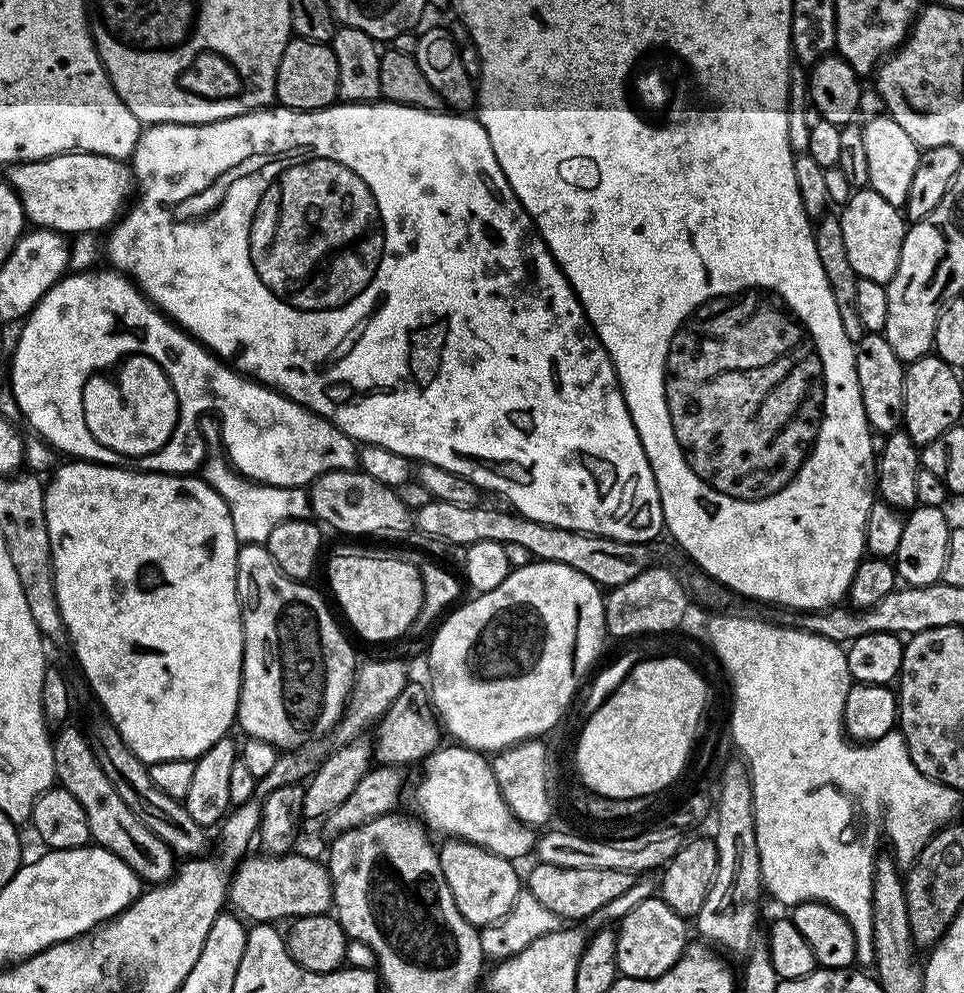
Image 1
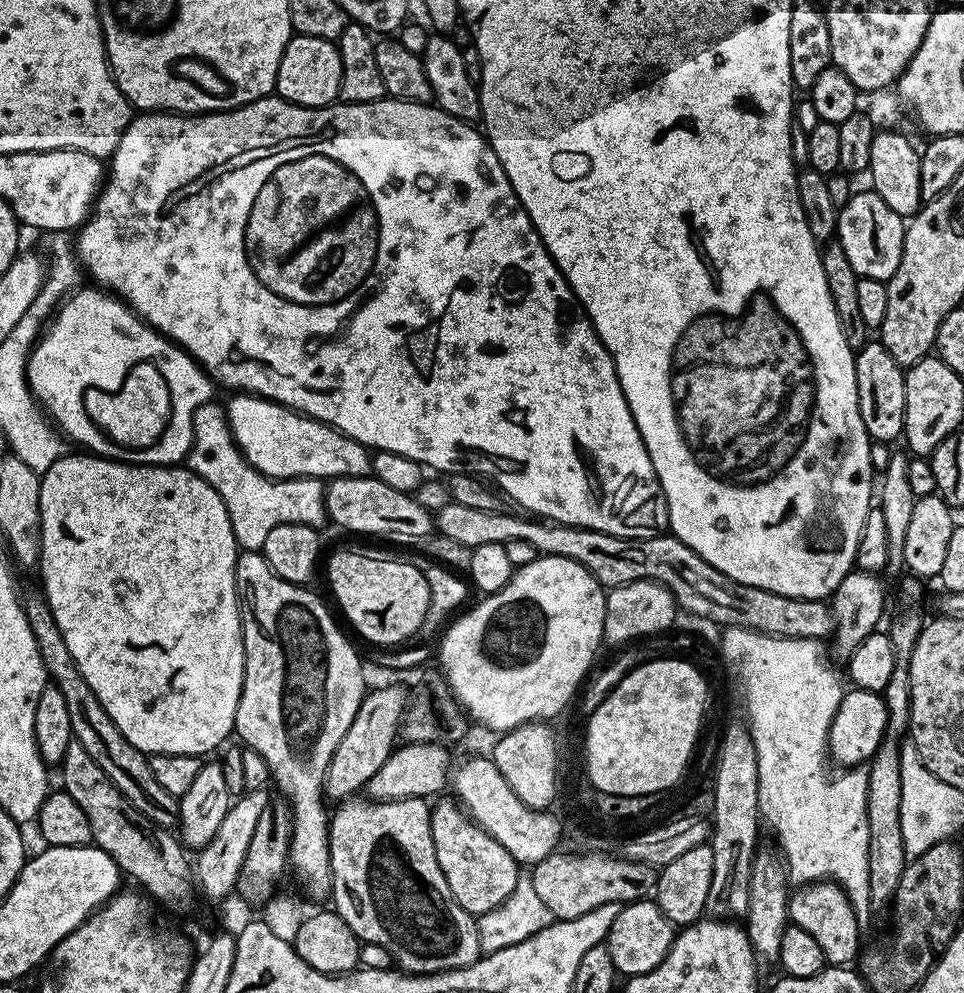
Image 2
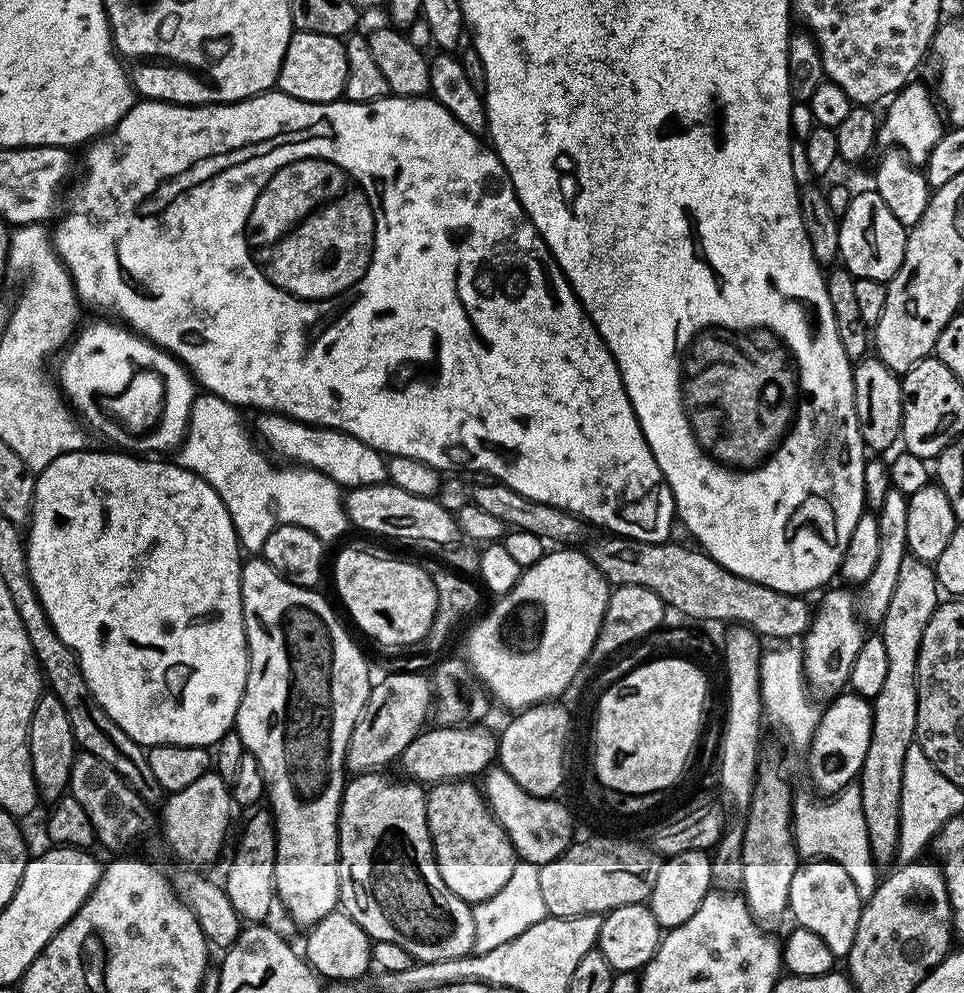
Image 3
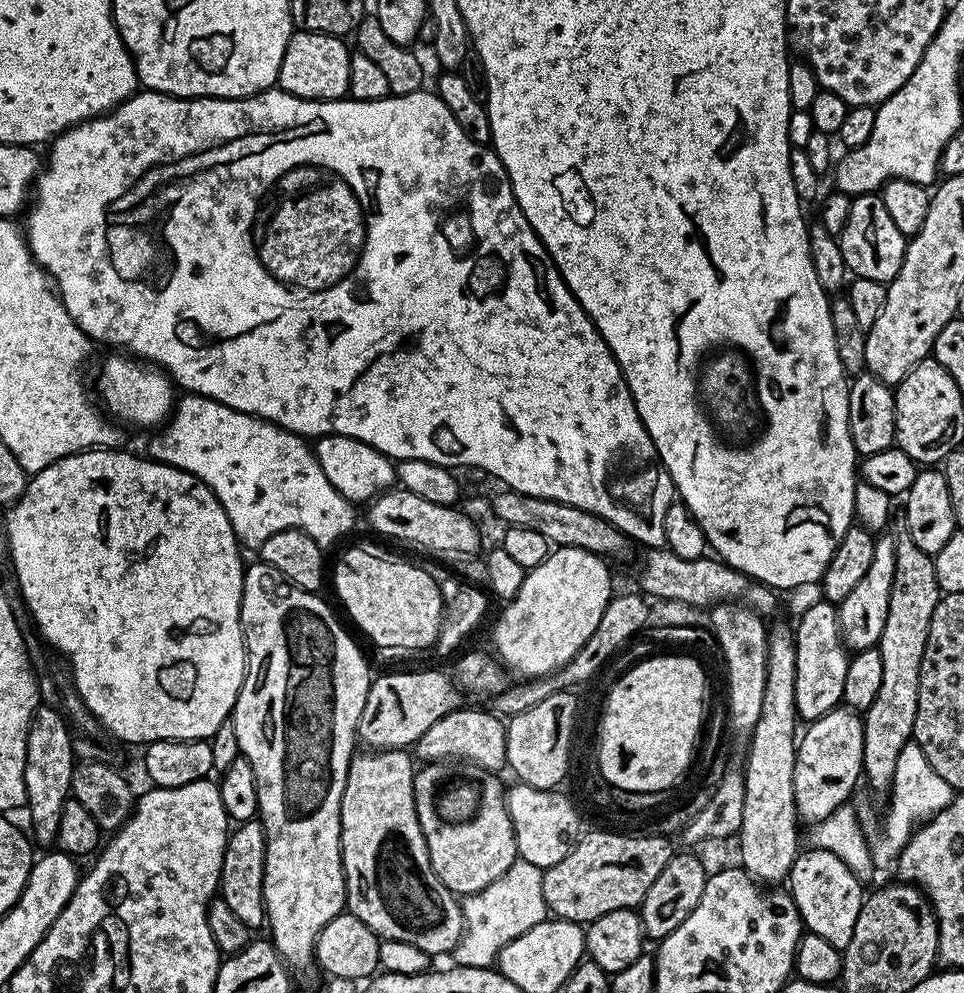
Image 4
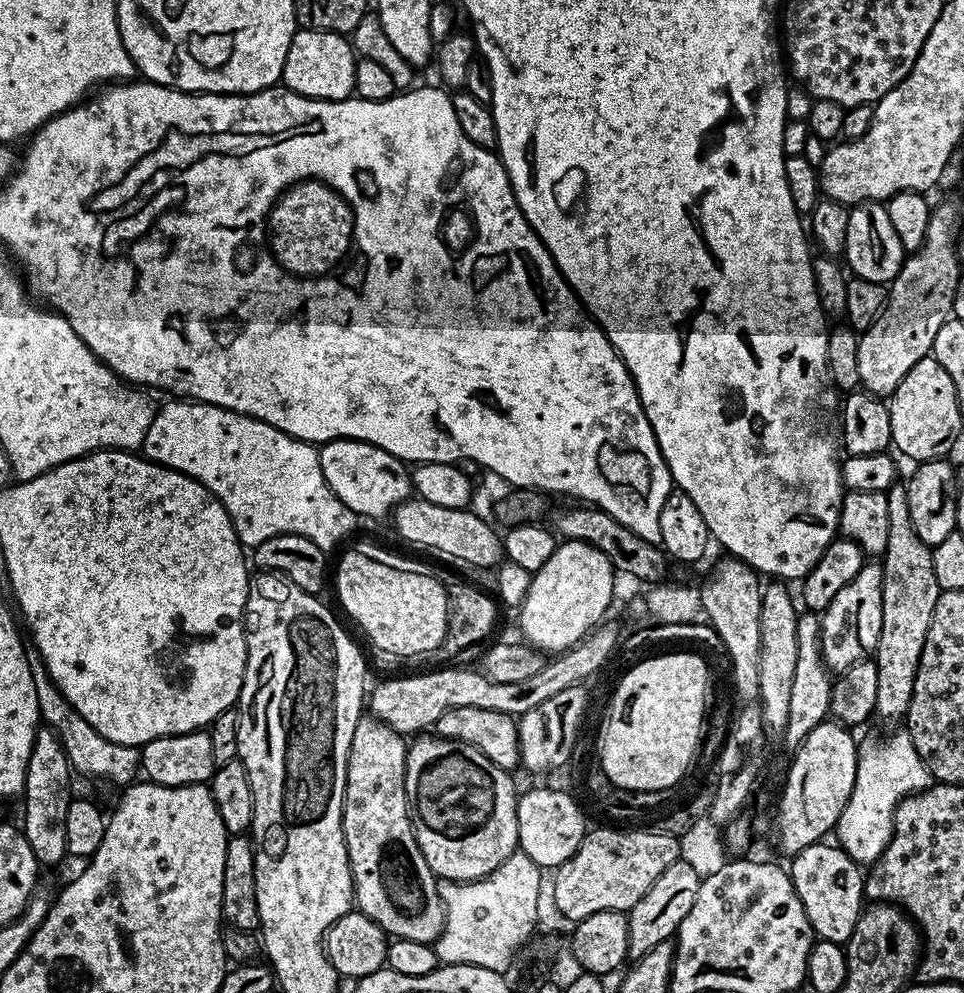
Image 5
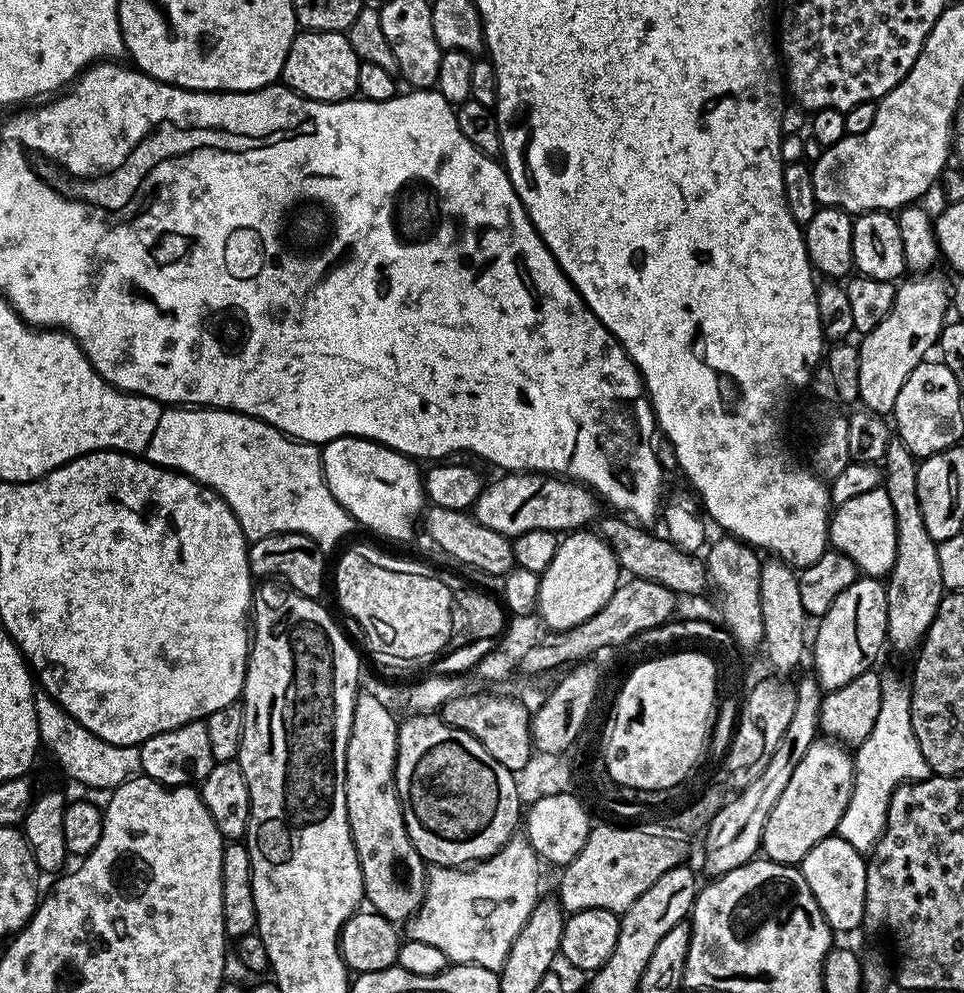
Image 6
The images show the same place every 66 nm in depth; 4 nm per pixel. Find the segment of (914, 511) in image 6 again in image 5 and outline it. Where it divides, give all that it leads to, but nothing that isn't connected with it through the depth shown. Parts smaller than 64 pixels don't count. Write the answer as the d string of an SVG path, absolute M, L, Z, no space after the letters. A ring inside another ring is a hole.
M897 482L886 493L886 514L890 518L890 534L886 538L886 550L882 557L882 634L874 659L878 666L878 698L875 715L884 720L903 721L914 694L914 682L918 674L918 662L922 658L922 646L930 630L930 618L934 618L934 606L942 589L934 574L932 548L918 536L914 522L910 520L908 490Z

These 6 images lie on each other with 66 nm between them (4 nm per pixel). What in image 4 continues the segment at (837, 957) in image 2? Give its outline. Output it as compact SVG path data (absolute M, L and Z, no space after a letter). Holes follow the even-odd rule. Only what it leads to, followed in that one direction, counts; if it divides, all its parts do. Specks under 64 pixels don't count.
M813 846L808 850L809 852L801 851L797 855L796 861L792 863L792 869L788 871L786 881L787 891L796 904L805 929L818 934L818 938L826 938L826 942L830 942L830 946L843 950L850 942L850 937L854 935L854 922L858 922L858 910L862 910L864 905L865 889L860 889L862 881L852 872L850 866L846 862L842 862L836 854L832 854L830 850Z

